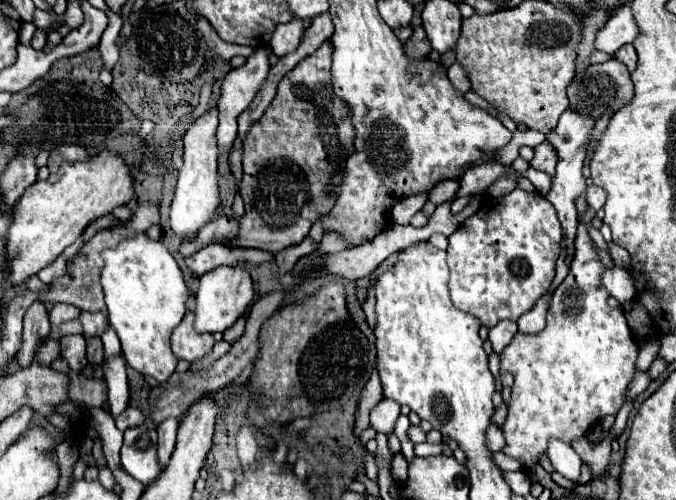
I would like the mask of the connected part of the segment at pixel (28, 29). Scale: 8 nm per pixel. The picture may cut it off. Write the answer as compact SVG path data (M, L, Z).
M22 22L19 30L19 42L29 46L31 39L36 31L36 27L31 22Z

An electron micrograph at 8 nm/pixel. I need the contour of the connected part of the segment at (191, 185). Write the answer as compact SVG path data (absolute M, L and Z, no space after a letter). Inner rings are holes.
M212 108L208 114L200 116L184 134L184 166L178 174L176 194L170 210L170 226L176 236L184 240L192 240L198 230L210 222L216 206L218 206L218 144L216 144L216 126L218 126L218 110Z

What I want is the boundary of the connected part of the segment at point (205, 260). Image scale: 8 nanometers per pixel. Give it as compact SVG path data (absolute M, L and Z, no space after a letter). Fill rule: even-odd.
M208 244L206 248L198 250L190 258L186 258L188 270L192 274L202 276L204 272L210 272L218 266L234 266L234 264L264 264L274 262L274 256L268 252L262 252L255 248L230 248L224 244Z

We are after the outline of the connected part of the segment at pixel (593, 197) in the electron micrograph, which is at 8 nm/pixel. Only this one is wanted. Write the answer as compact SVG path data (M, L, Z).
M588 186L586 188L586 202L590 208L594 210L600 210L604 206L604 200L606 200L606 192L598 186Z

